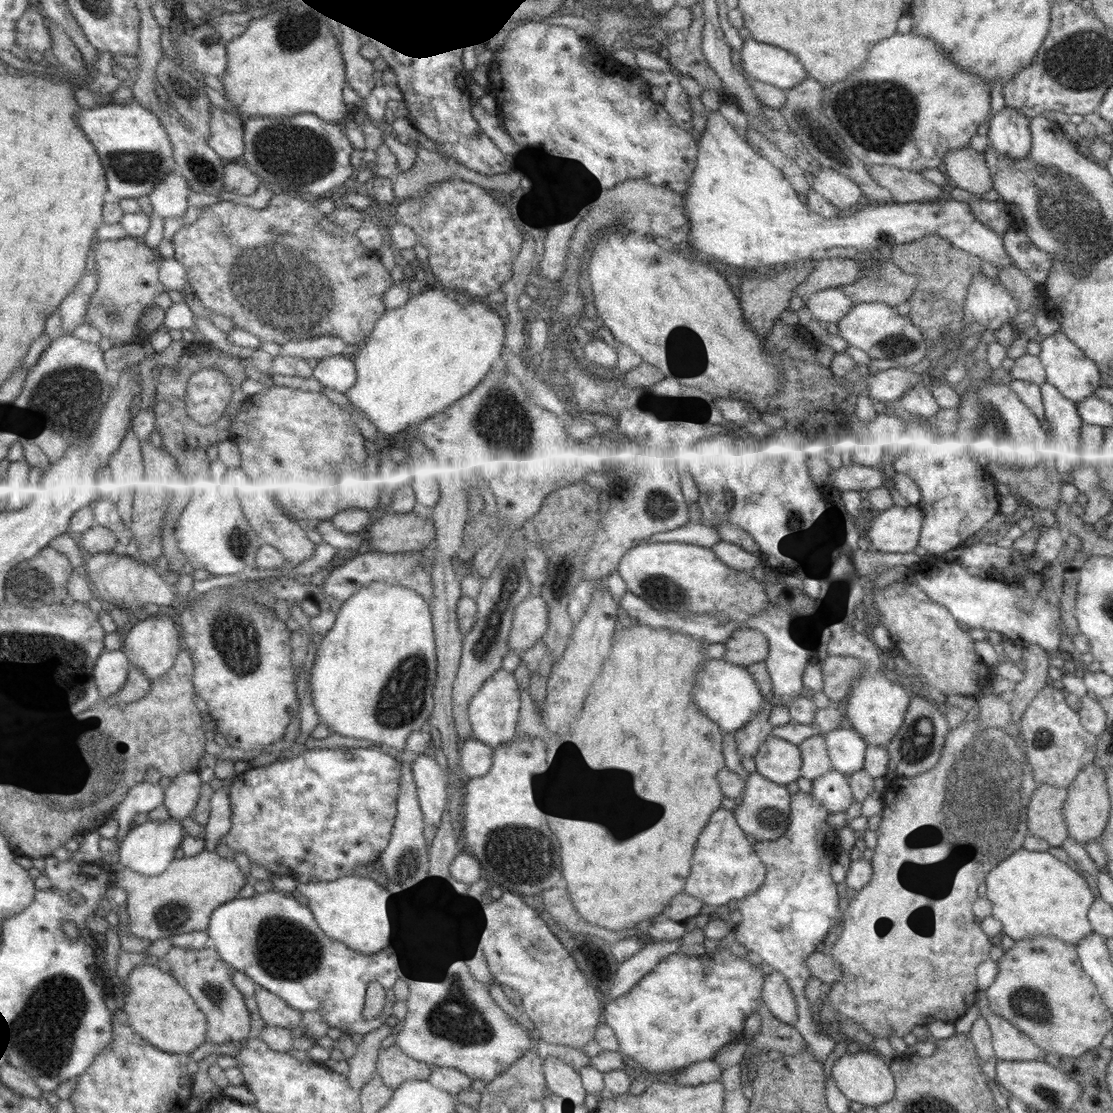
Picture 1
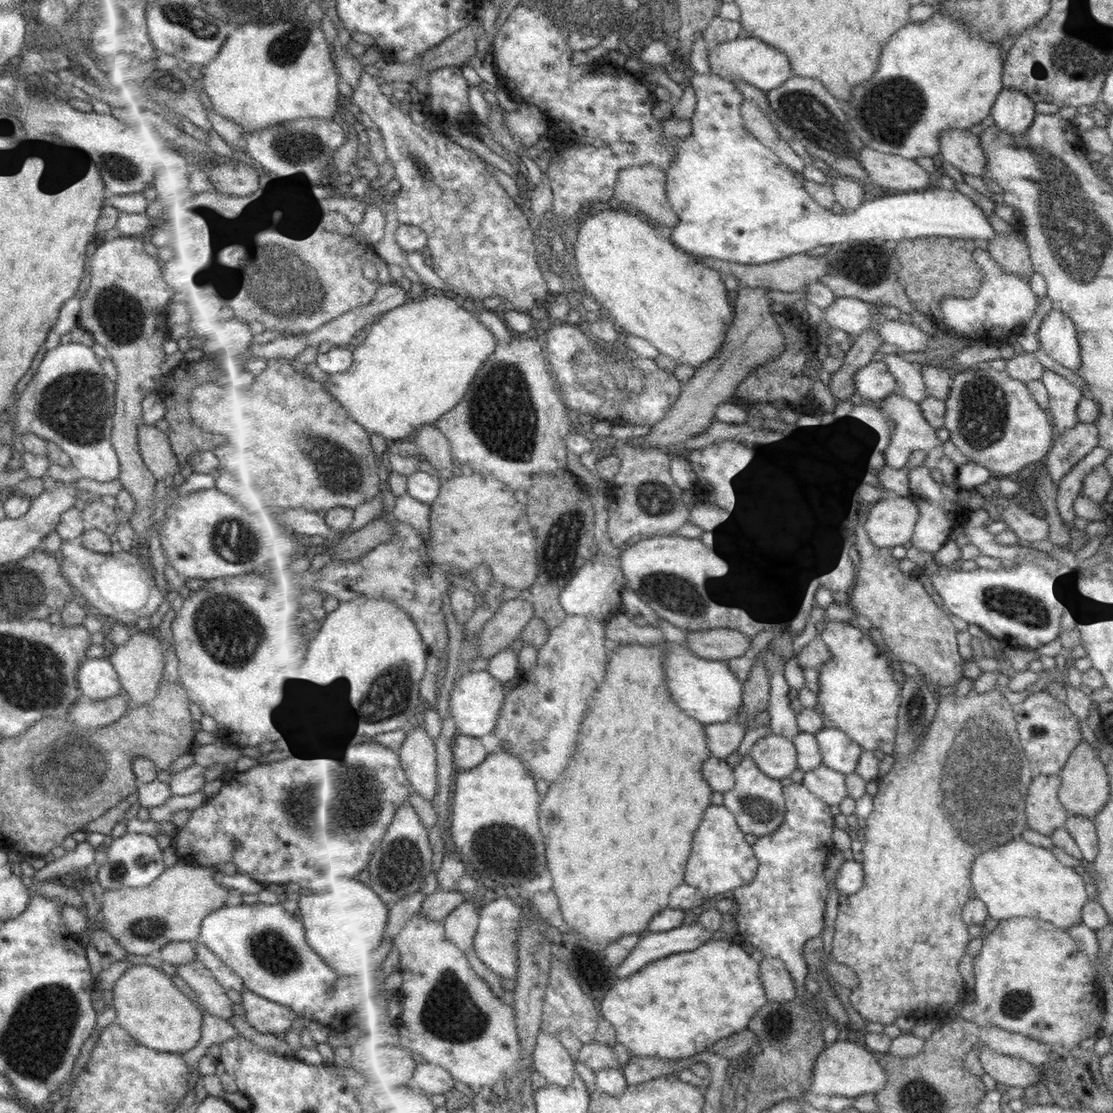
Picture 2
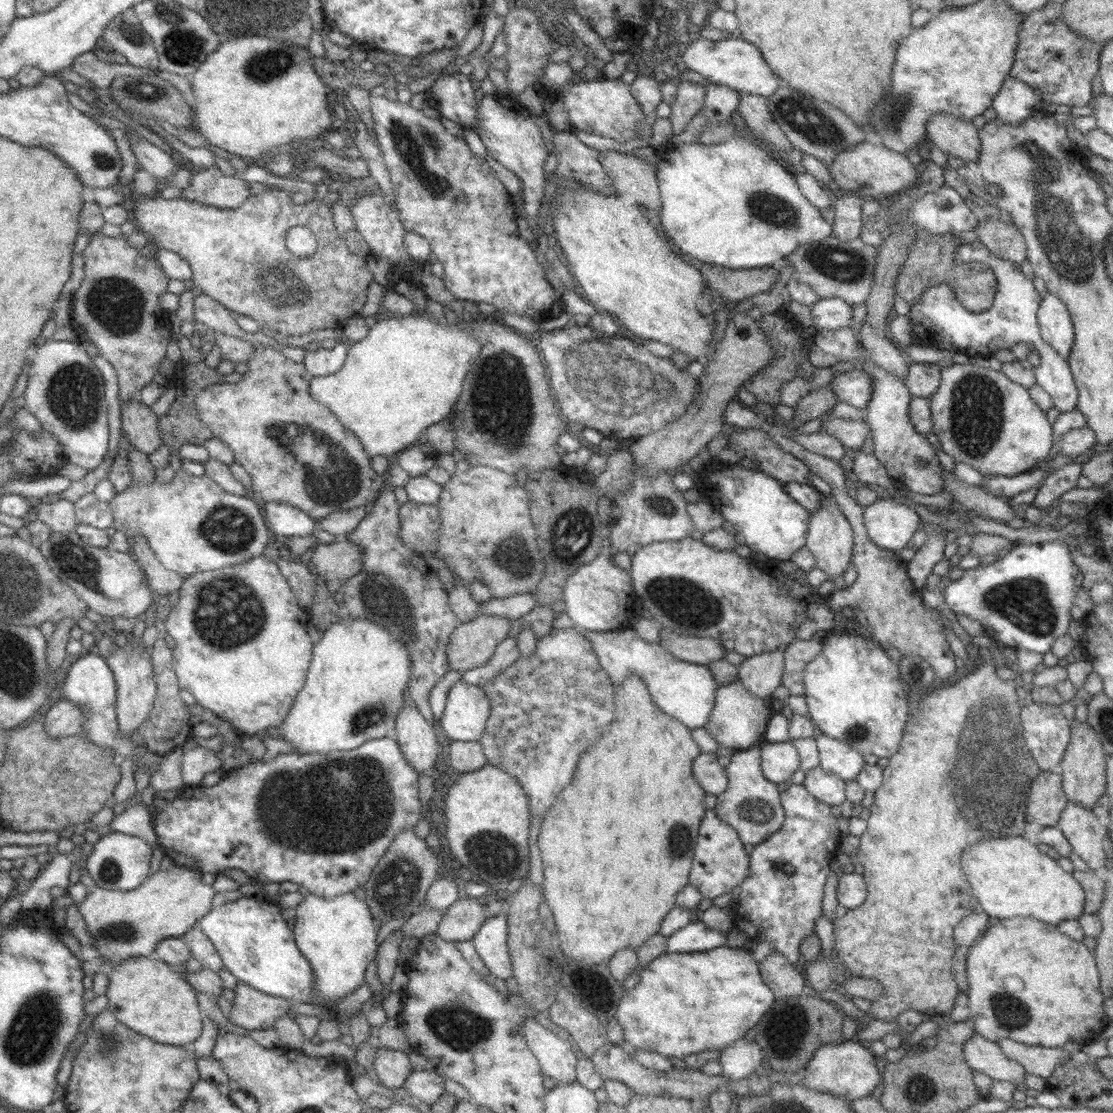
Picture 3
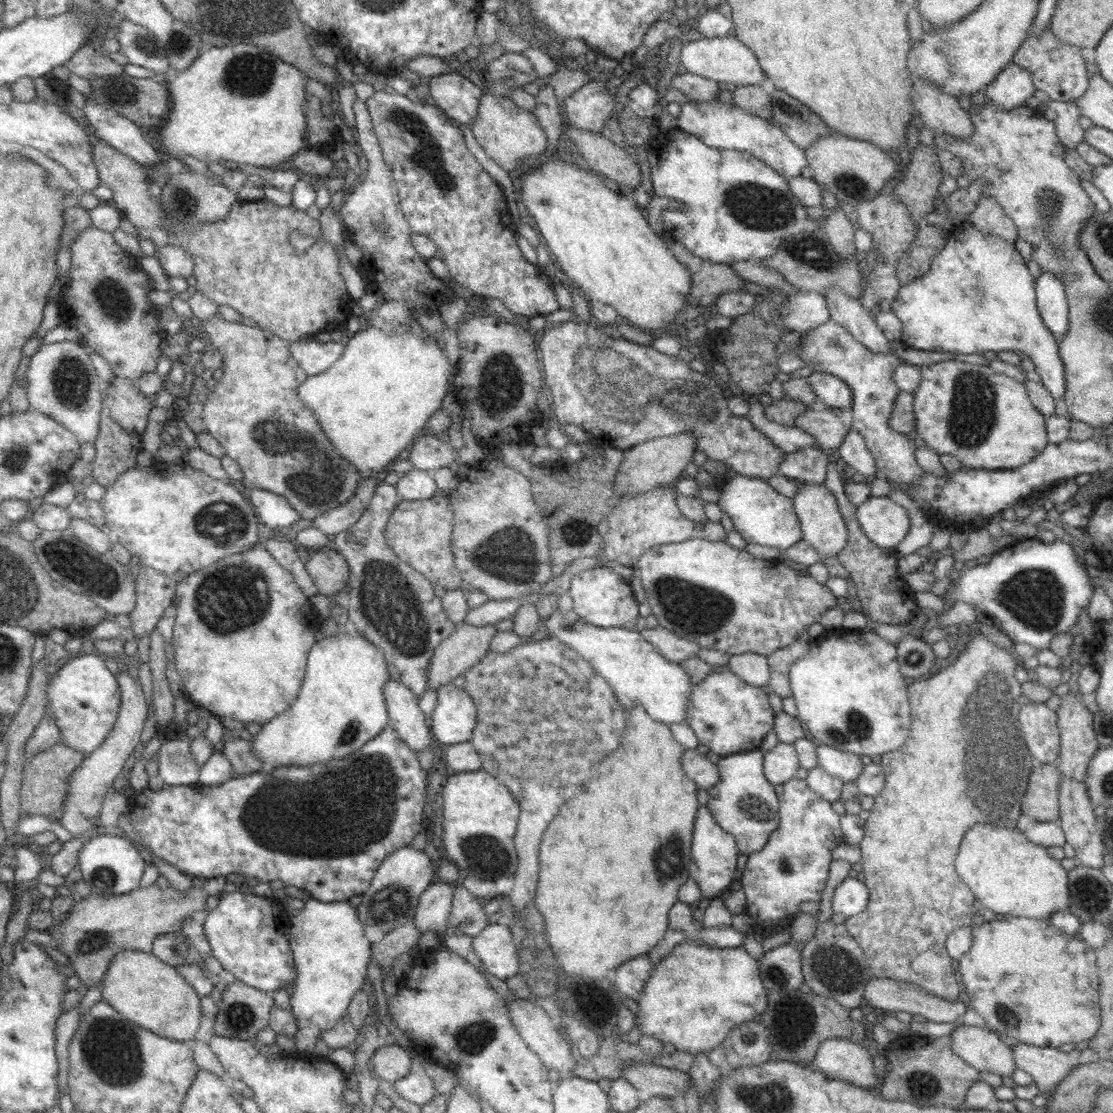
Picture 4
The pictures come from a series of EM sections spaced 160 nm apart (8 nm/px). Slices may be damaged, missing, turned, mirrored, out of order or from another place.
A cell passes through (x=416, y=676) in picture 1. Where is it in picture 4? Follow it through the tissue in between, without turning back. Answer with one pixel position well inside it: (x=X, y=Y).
(x=341, y=706)

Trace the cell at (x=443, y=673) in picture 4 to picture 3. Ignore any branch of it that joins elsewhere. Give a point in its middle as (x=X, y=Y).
(x=475, y=640)

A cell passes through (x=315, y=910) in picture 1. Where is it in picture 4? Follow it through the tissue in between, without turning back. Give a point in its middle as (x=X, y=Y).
(x=328, y=943)

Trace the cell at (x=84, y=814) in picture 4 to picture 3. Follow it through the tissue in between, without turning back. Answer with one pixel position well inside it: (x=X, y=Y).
(x=137, y=686)

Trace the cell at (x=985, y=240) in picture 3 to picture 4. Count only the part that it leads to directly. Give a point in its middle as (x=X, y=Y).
(x=989, y=217)

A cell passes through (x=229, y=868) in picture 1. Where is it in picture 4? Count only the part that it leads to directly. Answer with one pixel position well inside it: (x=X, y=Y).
(x=100, y=927)

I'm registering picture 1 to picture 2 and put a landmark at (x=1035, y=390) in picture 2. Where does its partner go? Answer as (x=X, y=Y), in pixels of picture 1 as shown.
(x=1031, y=395)

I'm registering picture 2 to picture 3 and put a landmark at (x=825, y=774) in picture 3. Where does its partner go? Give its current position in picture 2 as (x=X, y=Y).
(x=824, y=769)

